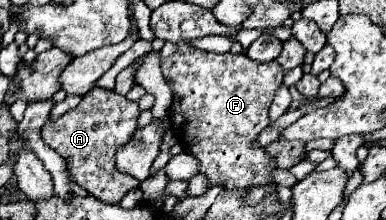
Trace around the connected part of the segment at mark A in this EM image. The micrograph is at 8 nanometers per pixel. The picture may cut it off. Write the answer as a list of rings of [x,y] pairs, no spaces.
[[[94,88],[82,98],[76,108],[68,110],[58,120],[46,122],[42,128],[42,138],[62,158],[70,160],[72,178],[82,188],[86,188],[94,196],[100,196],[100,200],[104,202],[120,202],[128,190],[138,188],[140,184],[130,174],[120,172],[114,162],[116,146],[126,144],[128,136],[132,136],[132,132],[136,130],[138,114],[138,102],[130,102],[126,96],[116,94],[114,90]]]

